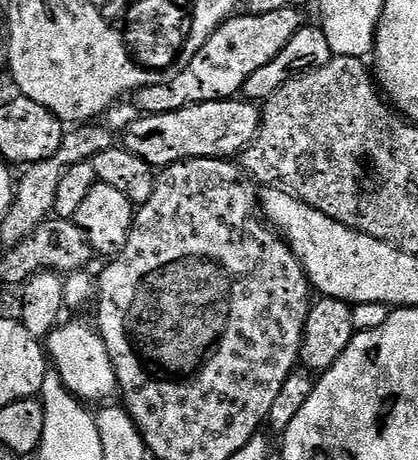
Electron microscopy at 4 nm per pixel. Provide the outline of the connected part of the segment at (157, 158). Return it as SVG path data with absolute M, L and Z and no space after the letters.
M243 97L195 103L174 113L141 114L124 131L122 146L142 157L154 169L163 169L187 159L226 159L239 157L254 141L262 111Z

